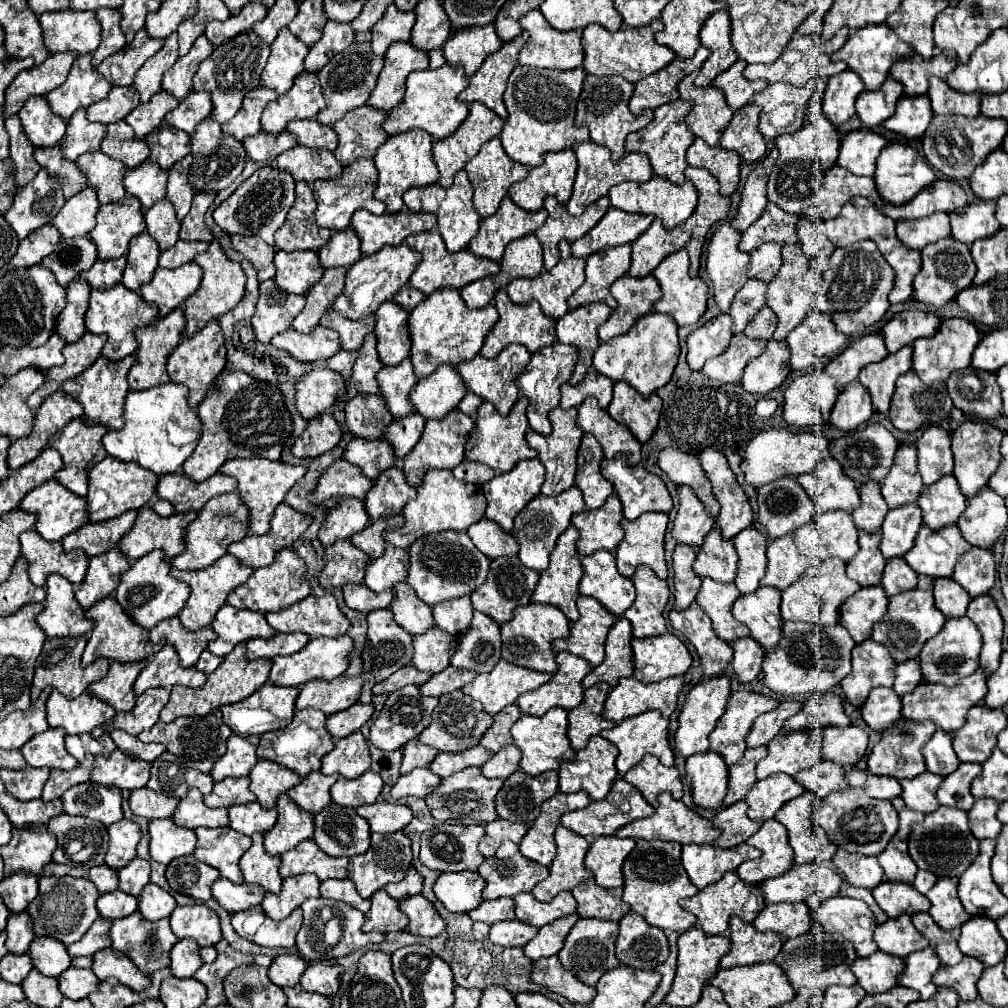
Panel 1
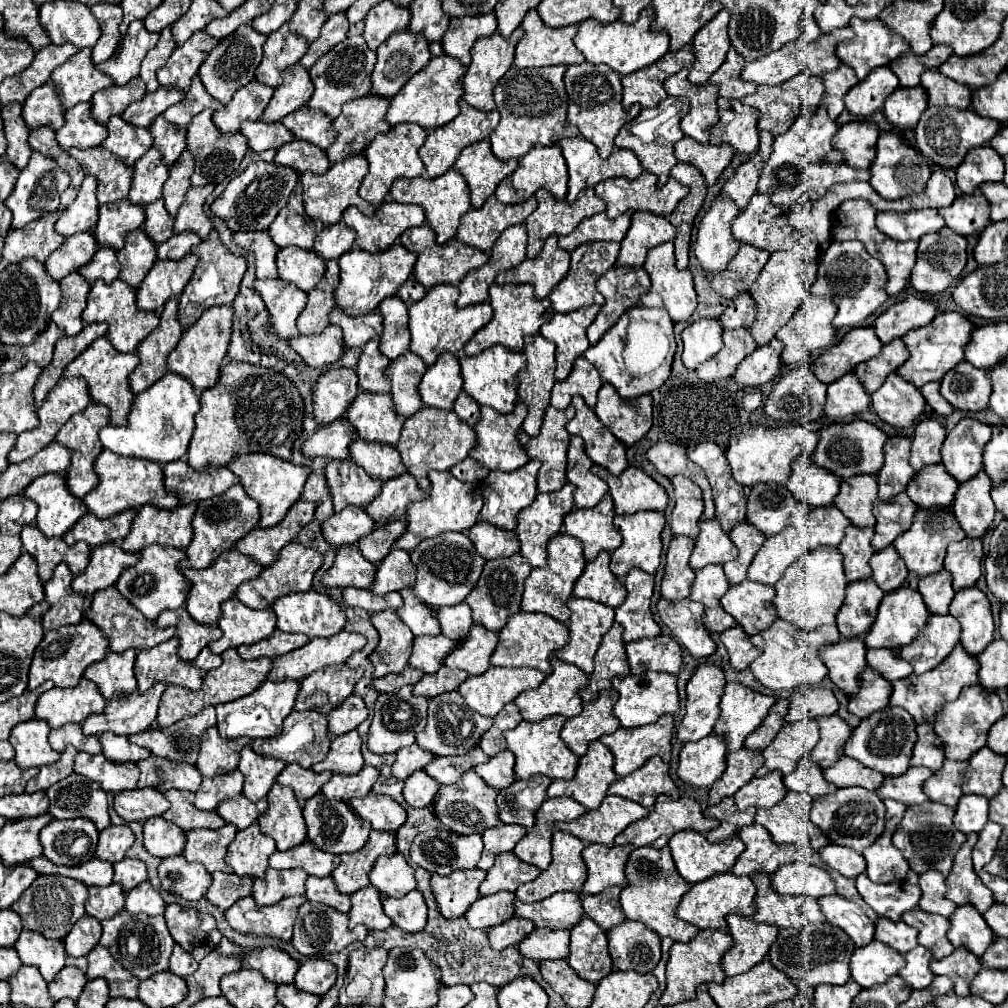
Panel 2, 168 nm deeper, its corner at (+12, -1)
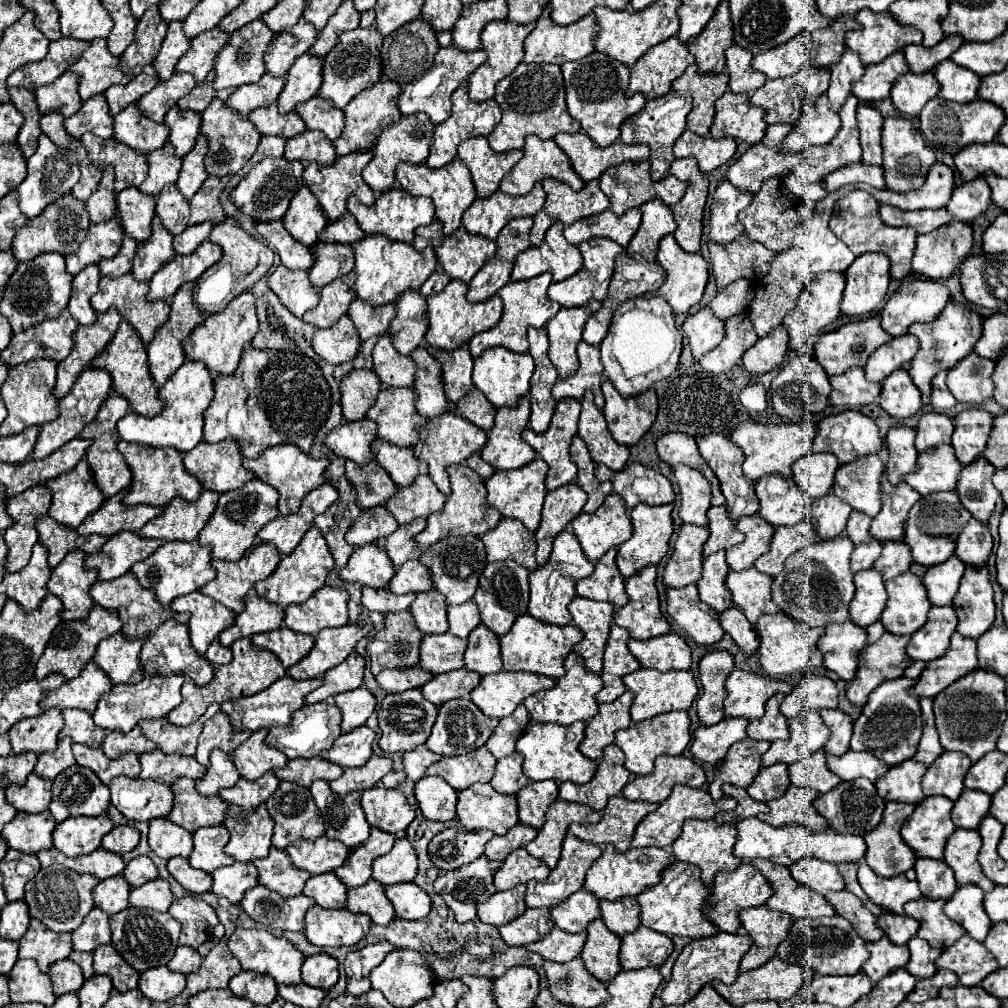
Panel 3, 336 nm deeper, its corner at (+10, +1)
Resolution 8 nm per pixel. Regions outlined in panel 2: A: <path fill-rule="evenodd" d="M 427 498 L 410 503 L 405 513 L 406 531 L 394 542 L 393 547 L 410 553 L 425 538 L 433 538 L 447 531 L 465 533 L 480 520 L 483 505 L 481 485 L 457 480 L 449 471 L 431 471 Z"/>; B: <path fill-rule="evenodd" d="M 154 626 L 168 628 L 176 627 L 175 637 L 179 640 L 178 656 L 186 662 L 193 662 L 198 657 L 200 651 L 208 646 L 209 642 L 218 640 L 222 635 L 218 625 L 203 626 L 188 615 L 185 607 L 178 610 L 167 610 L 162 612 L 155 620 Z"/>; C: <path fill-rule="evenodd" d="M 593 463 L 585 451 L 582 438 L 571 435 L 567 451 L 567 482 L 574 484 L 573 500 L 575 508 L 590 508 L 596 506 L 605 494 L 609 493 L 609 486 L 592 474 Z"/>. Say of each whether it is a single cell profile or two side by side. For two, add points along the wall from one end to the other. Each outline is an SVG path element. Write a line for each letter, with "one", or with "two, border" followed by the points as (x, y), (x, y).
A: one
B: one
C: one

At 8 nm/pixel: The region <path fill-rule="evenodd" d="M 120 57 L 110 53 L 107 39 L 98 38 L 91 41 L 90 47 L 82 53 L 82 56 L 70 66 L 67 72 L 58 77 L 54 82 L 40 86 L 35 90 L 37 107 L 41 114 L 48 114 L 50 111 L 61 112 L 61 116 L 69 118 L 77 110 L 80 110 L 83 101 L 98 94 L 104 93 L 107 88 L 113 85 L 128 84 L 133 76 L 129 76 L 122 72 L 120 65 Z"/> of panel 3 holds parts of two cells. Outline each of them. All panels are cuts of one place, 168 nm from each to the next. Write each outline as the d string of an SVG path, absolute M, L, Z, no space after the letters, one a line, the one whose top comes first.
M107 39L91 41L90 47L69 68L79 77L80 99L88 100L98 93L104 93L113 85L128 84L133 76L124 74L119 62L120 57L110 53Z
M70 69L54 82L38 87L35 96L40 113L57 111L65 118L72 116L83 105L78 87L79 77Z

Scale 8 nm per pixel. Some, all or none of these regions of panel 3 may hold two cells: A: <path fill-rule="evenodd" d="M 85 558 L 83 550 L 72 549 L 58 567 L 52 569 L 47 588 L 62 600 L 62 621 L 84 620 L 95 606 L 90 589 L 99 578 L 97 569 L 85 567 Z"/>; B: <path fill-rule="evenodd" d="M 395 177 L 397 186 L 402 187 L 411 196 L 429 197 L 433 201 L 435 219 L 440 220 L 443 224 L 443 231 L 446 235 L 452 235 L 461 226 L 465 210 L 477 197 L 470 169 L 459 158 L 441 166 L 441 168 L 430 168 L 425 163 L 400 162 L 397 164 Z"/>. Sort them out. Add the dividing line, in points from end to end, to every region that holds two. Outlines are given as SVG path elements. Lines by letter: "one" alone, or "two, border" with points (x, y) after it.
A: one
B: one

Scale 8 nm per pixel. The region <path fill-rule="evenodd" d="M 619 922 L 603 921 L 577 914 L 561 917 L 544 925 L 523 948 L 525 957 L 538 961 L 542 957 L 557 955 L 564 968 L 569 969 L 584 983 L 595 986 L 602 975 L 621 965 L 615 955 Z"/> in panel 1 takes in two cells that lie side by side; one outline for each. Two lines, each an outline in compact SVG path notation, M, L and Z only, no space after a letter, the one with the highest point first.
M573 914L544 925L523 948L525 957L538 961L542 957L557 955L564 947L566 938L578 919L579 915Z
M579 917L566 938L562 950L557 953L564 968L569 969L584 983L595 986L602 975L621 965L615 955L615 944L619 934L619 922L603 921L590 917Z

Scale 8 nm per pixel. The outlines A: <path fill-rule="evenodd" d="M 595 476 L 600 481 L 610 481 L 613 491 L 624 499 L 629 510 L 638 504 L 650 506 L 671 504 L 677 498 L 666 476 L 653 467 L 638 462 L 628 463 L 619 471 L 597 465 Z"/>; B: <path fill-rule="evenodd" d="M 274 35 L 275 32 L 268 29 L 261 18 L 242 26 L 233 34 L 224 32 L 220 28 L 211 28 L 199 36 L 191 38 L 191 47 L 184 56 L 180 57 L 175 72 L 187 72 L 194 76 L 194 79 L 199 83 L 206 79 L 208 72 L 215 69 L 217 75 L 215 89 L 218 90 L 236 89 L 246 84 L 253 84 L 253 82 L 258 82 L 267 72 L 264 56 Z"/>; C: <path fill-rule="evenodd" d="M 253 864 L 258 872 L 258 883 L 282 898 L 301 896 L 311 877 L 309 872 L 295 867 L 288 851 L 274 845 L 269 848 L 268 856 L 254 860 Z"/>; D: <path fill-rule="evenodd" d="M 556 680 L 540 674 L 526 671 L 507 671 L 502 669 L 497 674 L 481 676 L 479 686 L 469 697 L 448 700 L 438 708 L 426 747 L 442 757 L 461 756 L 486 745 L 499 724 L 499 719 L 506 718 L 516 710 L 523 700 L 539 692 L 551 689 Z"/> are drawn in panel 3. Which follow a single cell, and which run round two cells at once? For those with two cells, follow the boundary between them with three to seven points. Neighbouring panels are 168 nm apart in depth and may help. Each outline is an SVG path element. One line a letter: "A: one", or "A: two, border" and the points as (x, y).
A: one
B: two, border (231, 34), (227, 43), (215, 56), (214, 68)
C: one
D: two, border (470, 696), (471, 701), (485, 715), (499, 718)

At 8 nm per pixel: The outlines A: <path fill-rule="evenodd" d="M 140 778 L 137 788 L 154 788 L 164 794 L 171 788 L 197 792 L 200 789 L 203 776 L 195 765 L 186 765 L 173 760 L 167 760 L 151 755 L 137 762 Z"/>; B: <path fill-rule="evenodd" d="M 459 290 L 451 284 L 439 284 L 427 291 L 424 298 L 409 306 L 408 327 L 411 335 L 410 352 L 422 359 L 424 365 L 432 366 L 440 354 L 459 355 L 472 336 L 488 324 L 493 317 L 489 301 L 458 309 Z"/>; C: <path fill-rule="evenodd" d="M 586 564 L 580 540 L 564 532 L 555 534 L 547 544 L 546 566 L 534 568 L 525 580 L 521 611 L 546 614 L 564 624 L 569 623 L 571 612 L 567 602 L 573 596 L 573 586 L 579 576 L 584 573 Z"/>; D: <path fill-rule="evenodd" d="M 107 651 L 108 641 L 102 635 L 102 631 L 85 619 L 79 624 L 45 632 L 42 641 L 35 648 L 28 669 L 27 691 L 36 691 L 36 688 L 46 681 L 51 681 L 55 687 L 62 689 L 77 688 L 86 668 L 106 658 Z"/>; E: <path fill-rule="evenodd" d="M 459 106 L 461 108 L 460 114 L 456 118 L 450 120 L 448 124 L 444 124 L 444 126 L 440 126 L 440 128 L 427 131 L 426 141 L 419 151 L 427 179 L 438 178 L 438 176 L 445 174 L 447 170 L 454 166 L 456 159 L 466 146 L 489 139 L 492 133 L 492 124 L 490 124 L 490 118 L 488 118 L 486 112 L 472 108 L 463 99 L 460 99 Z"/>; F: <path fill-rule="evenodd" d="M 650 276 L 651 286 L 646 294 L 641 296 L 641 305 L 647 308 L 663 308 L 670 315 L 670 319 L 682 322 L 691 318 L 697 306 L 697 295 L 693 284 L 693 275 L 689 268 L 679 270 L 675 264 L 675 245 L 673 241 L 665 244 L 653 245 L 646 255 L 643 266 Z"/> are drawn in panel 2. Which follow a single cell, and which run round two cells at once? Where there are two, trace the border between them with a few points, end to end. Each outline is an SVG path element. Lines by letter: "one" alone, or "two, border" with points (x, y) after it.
A: one
B: one
C: one
D: one
E: one
F: one

